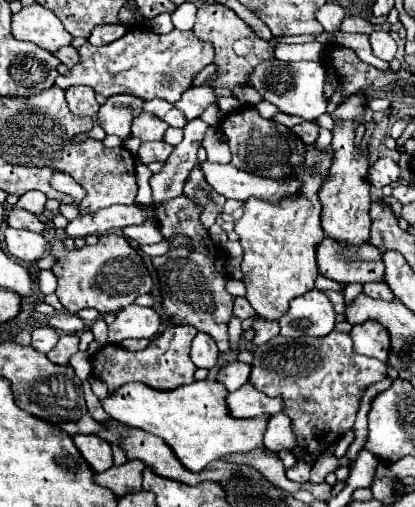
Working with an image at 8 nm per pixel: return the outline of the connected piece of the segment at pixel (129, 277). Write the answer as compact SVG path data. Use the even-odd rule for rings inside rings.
M101 234L99 242L93 246L83 246L83 248L75 248L75 250L65 250L63 242L55 242L51 248L51 254L57 258L57 264L51 268L53 274L57 276L57 298L61 300L63 308L67 312L79 312L81 308L95 308L99 310L99 314L117 314L117 310L123 310L125 306L133 304L139 296L149 294L153 288L153 280L149 270L143 264L143 258L139 256L139 252L129 244L129 240L121 234Z

